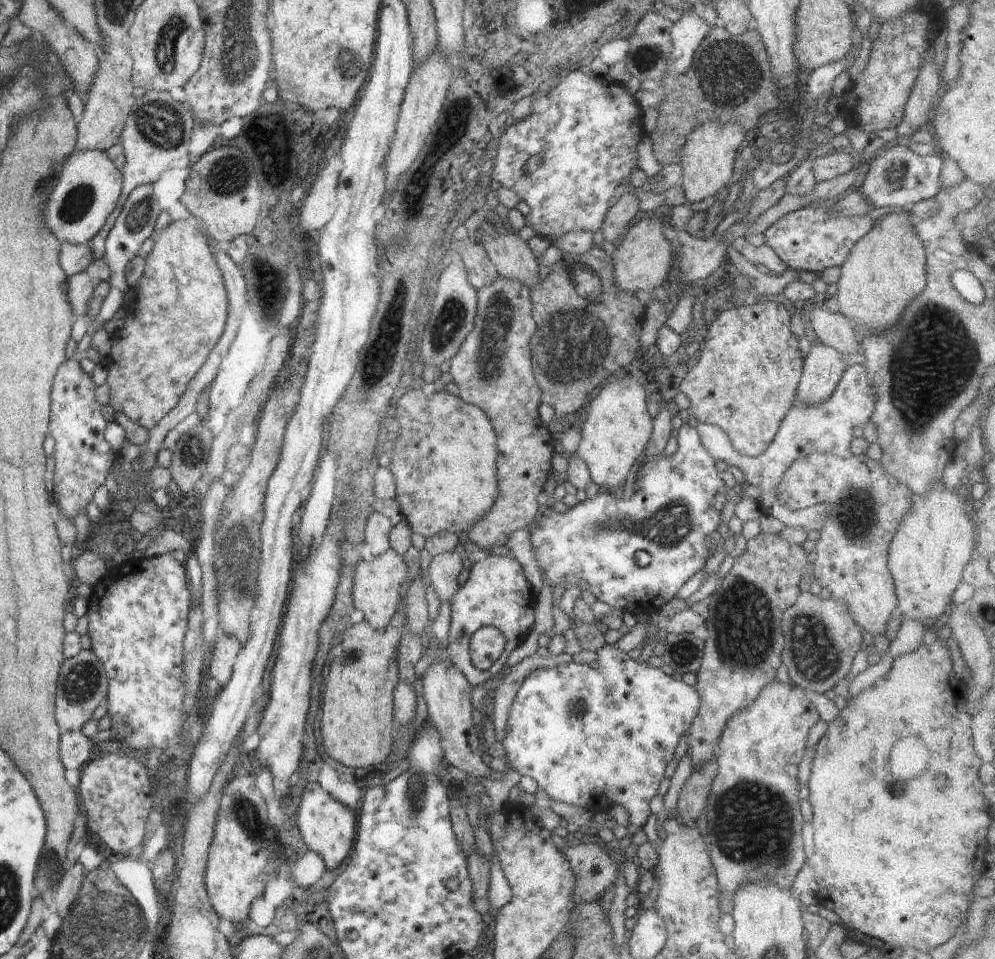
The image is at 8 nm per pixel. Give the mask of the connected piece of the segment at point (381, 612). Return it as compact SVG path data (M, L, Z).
M392 547L384 554L375 556L372 561L359 561L354 570L352 588L353 603L364 613L364 620L374 629L380 630L389 625L390 619L400 609L403 602L403 589L408 581L408 568L402 555Z

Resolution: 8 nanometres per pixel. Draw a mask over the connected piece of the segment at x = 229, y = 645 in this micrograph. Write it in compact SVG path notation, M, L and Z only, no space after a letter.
M223 634L213 646L210 676L218 680L222 687L230 680L241 645L234 635Z

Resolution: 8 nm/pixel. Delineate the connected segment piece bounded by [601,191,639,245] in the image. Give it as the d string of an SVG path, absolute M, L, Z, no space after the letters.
M630 191L621 195L604 217L601 231L605 240L616 245L628 228L628 224L632 222L632 218L638 214L638 210L639 199L636 193Z

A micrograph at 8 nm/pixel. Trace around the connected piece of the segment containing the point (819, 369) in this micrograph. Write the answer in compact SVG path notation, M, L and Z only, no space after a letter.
M818 341L803 359L803 375L797 388L797 399L805 405L827 401L846 370L847 363L834 348Z

